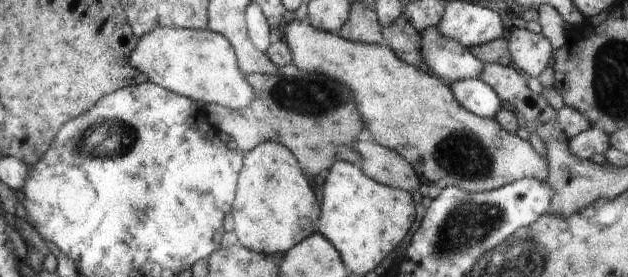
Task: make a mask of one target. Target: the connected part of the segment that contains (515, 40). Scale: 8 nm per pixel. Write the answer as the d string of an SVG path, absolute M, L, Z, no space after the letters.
M528 29L513 30L508 39L508 49L515 67L535 78L547 68L551 58L550 40L542 32Z

